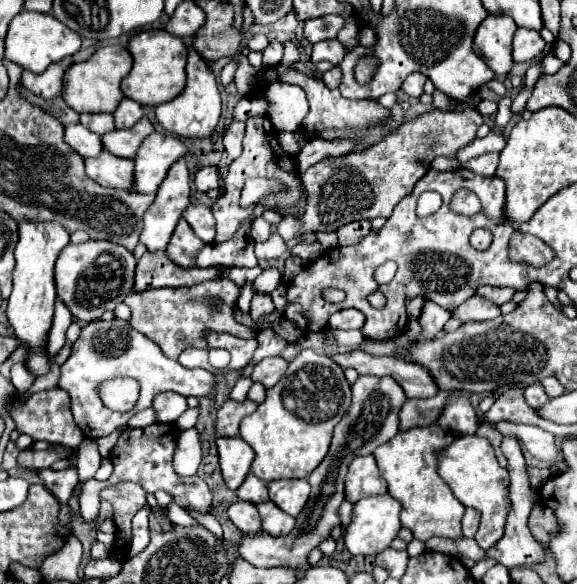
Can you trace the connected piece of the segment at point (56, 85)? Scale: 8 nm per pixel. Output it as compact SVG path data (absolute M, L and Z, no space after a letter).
M82 48L80 52L76 52L76 56L64 58L56 64L50 64L42 74L34 74L34 72L22 72L22 86L42 98L54 98L62 92L62 78L64 72L74 64L74 62L84 62L92 56L92 48Z

